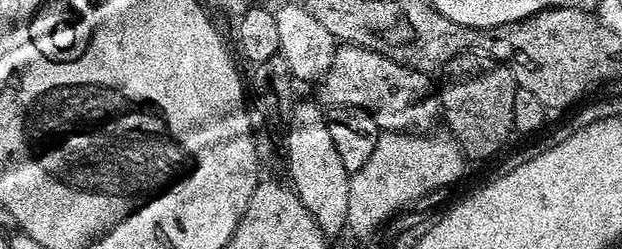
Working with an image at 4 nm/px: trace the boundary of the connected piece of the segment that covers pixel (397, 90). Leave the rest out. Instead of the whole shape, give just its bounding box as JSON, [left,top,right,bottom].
[317,44,440,132]

